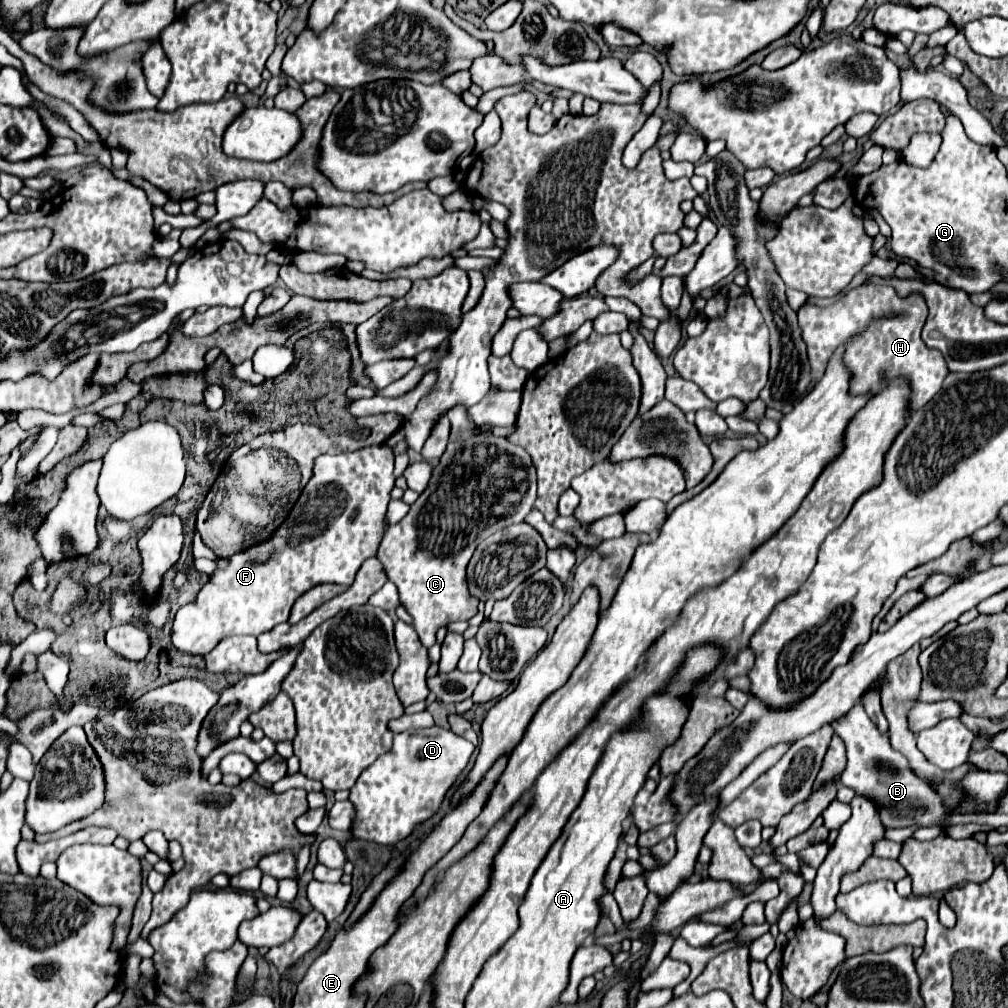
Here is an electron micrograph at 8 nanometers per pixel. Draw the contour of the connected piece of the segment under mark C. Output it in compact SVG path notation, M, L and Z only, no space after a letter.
M467 437L451 441L447 451L433 469L429 487L411 505L409 513L389 527L377 559L383 563L389 581L395 583L399 591L401 605L413 617L413 627L425 647L435 643L435 633L439 627L451 621L469 621L477 613L477 597L467 589L465 569L475 551L475 547L491 533L503 529L509 523L521 523L535 503L537 477L531 457L519 445L509 443L501 437Z

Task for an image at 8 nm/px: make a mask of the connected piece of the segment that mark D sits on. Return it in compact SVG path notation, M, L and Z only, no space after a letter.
M437 725L429 729L407 729L395 735L393 747L367 767L349 789L349 801L355 807L351 839L381 845L395 845L407 839L419 823L439 811L447 791L465 771L473 749L467 739Z

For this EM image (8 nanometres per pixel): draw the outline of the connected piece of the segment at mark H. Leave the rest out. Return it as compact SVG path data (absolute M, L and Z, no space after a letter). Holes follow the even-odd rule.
M861 285L857 289L851 289L839 303L829 305L829 307L819 307L813 303L803 305L799 311L799 325L803 329L803 339L807 343L807 353L809 353L809 363L811 363L811 377L813 381L819 381L821 375L825 373L827 361L833 355L833 351L839 345L845 345L845 365L851 369L853 379L851 379L851 393L879 393L893 377L909 377L911 381L911 409L917 411L921 407L925 407L931 399L933 393L939 393L943 379L949 375L945 359L941 357L939 351L925 347L925 343L921 341L921 327L925 323L925 313L927 313L927 305L921 299L921 295L909 295L905 299L897 297L897 293L891 287L885 285ZM885 313L899 313L899 317L895 319L881 319L885 317Z

